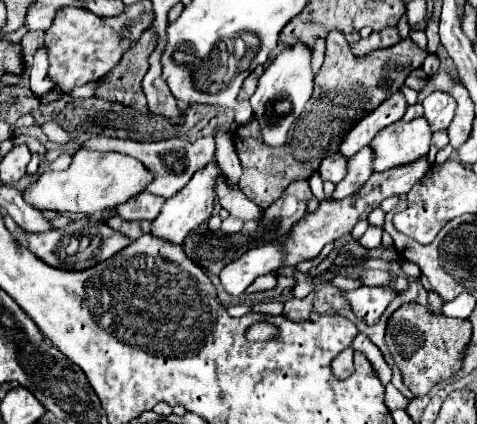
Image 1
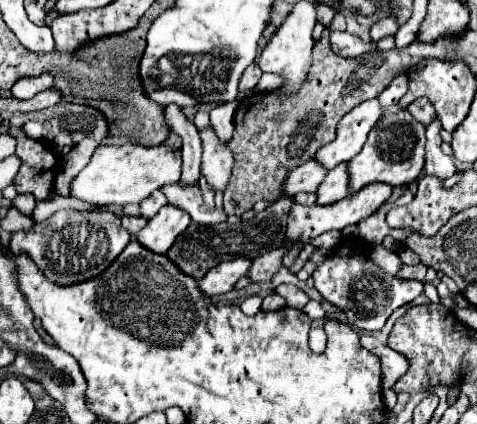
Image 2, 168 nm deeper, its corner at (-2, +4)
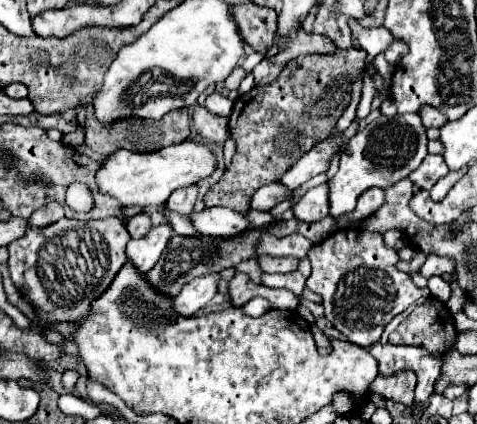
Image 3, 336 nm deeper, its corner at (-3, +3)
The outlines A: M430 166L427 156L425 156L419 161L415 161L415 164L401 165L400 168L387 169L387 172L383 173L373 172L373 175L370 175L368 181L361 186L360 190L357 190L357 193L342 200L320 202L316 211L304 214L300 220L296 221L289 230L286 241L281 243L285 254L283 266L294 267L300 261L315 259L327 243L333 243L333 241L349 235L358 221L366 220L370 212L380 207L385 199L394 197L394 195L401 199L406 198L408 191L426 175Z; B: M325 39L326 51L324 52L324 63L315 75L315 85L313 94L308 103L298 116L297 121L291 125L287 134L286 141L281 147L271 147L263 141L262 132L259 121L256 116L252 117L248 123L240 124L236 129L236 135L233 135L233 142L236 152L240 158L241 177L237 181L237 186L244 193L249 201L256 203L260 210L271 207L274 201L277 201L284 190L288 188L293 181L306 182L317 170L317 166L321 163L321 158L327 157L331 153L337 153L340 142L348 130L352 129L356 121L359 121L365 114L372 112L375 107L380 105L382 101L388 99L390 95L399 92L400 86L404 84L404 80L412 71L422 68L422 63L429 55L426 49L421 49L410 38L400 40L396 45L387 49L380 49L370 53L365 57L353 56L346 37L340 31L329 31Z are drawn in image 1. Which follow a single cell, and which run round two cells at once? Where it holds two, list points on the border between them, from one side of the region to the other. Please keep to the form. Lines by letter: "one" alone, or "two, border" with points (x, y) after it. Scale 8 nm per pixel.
A: one
B: one

